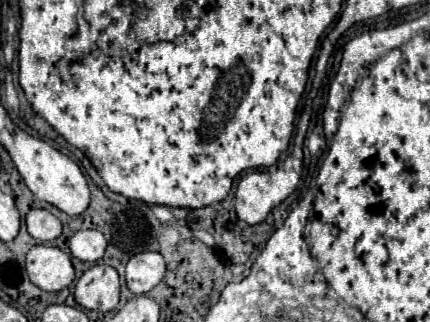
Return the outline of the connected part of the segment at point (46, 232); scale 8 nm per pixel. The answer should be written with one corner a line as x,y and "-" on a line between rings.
32,208
26,216
26,226
28,226
28,234
38,242
50,242
58,238
62,232
60,220
44,208

